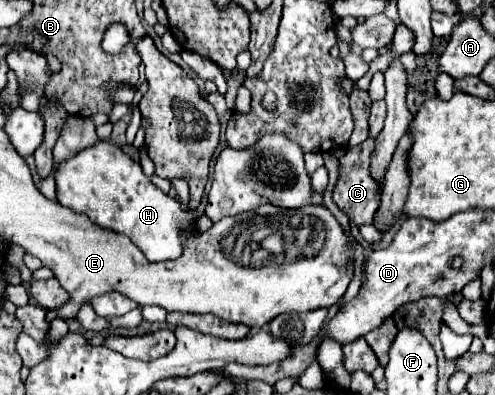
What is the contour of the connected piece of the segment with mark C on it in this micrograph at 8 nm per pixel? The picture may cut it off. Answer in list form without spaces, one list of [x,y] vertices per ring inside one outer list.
[[[368,136],[362,144],[358,146],[346,146],[344,154],[338,158],[340,162],[340,176],[338,176],[338,182],[334,186],[334,192],[332,192],[332,200],[338,204],[338,208],[356,224],[356,226],[362,226],[362,224],[372,224],[374,220],[374,210],[378,208],[380,204],[380,184],[376,178],[370,176],[370,158],[372,158],[372,152],[374,152],[374,146],[376,146],[376,138]]]

